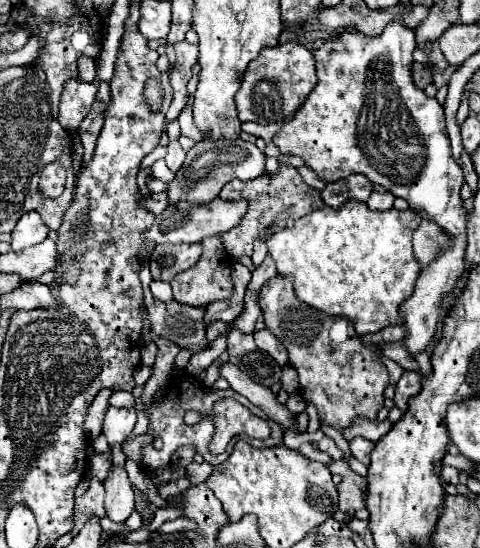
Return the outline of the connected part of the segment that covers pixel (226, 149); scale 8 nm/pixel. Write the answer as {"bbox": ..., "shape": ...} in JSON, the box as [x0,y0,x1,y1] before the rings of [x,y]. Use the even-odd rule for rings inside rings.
{"bbox":[168,139,264,205],"shape":[[[242,139],[236,141],[200,141],[196,143],[188,155],[180,171],[174,175],[174,179],[168,183],[168,205],[176,205],[180,201],[186,201],[190,205],[204,205],[218,197],[220,187],[232,179],[254,179],[256,175],[262,175],[264,169],[264,153],[254,145],[246,143]]]}

